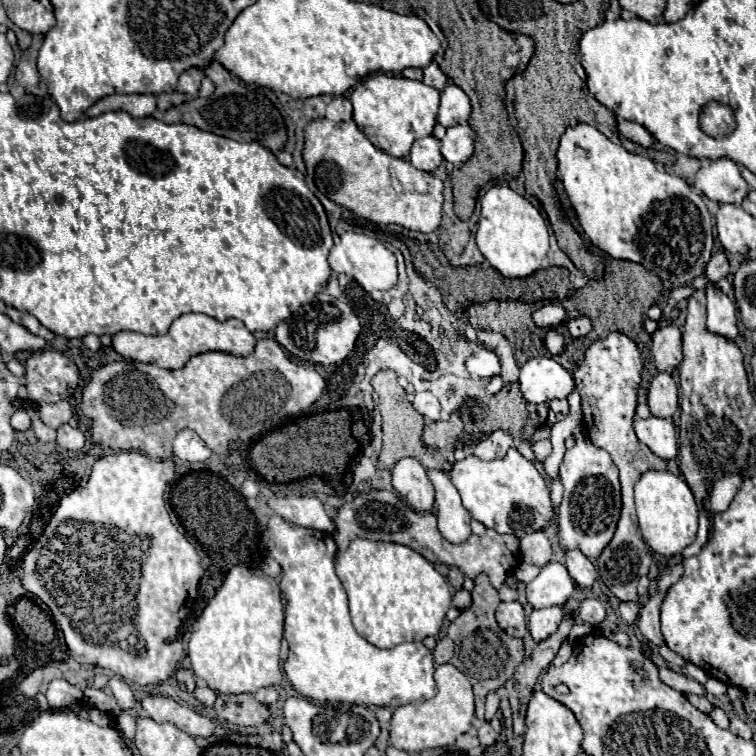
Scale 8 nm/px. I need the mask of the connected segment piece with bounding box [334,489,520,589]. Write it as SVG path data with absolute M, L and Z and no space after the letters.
M370 491L358 495L352 503L338 509L338 515L334 517L336 533L334 539L338 543L338 551L348 549L348 545L354 539L370 539L370 541L392 541L406 545L420 553L424 559L428 559L434 565L448 565L458 567L466 577L476 579L480 573L486 573L490 577L490 583L500 589L500 585L506 581L510 571L520 563L520 547L518 537L514 535L500 535L494 529L486 529L484 535L470 535L468 541L460 545L452 545L450 541L444 541L440 537L438 525L436 525L436 513L416 513L412 507L408 507L406 501L402 501L392 491Z

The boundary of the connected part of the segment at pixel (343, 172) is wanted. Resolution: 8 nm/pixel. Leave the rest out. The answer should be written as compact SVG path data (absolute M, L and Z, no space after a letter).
M322 117L308 123L304 163L317 189L330 201L376 225L400 225L410 231L432 233L442 223L442 179L374 147L354 121L334 123Z

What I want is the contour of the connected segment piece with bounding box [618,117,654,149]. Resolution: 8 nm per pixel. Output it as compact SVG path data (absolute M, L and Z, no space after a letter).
M618 117L618 131L626 139L630 139L630 141L646 147L646 149L654 145L654 137L642 125L638 125L638 123L632 123L632 121L626 121L626 119Z

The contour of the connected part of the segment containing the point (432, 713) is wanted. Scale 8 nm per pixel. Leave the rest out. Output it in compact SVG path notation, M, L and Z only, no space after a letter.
M446 663L436 667L434 679L438 687L436 697L414 705L402 705L394 711L394 717L390 721L390 745L396 749L402 749L406 753L418 753L434 747L450 749L454 747L456 737L470 729L474 717L474 694L466 675L460 673L454 665Z

